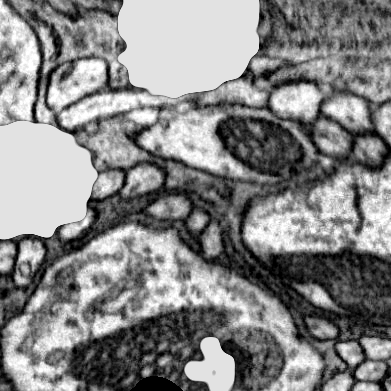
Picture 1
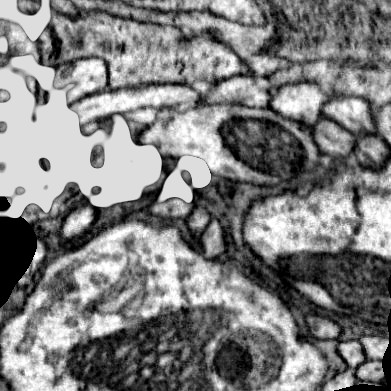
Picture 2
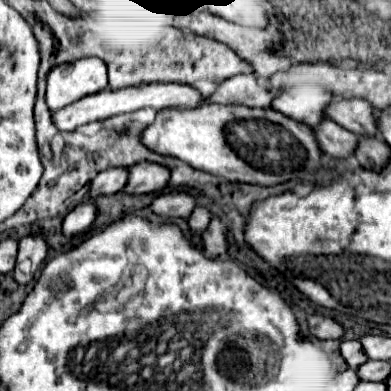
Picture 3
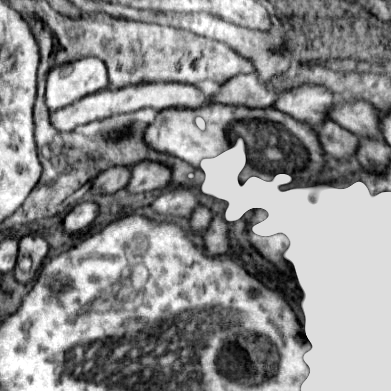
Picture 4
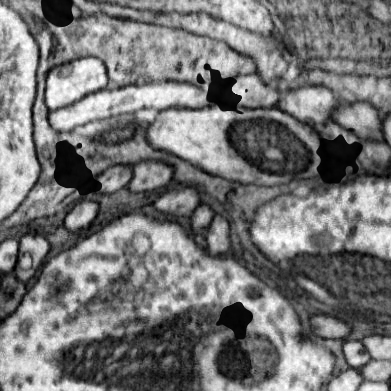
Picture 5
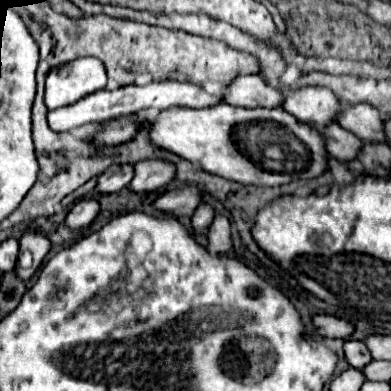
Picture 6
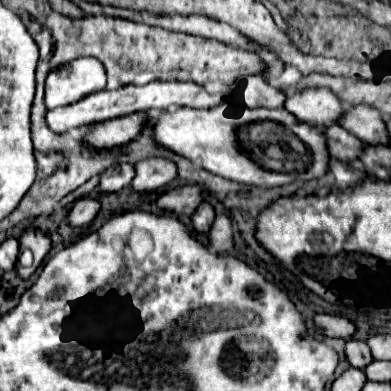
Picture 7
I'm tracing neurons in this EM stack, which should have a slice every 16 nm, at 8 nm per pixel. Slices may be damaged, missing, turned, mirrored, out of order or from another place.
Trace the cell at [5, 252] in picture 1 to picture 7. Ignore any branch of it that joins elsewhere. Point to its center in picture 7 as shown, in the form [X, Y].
[6, 258]

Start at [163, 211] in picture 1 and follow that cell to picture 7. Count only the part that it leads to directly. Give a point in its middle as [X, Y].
[183, 201]

